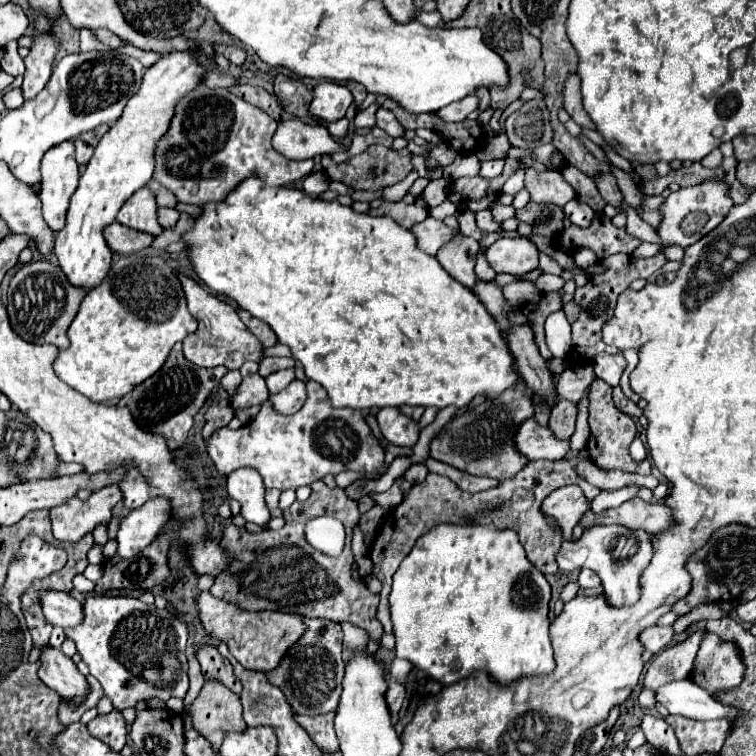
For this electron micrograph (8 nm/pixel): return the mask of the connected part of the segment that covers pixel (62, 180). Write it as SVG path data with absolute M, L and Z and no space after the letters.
M63 141L43 155L41 161L41 191L45 223L59 231L65 225L65 213L69 207L71 193L75 193L79 181L79 165L75 161L73 141Z

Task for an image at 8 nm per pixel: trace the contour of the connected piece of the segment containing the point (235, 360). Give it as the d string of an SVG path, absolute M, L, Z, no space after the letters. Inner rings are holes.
M179 273L177 277L179 277L181 285L183 285L183 293L187 297L187 307L193 313L193 317L197 319L197 323L199 323L197 331L183 339L185 357L191 363L199 365L199 367L225 365L227 369L239 369L243 365L243 361L247 361L247 359L261 361L263 347L255 339L255 335L247 331L247 327L239 319L237 311L227 301L223 301L223 299L211 295L209 291L201 289L201 285L195 279L191 279L191 277L183 275L183 273Z

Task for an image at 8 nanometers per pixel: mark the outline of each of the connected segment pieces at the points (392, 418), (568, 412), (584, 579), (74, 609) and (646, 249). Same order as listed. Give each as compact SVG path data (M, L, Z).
M383 407L377 413L377 423L383 437L395 445L413 447L419 437L419 427L409 417L401 415L397 407Z
M559 399L557 405L551 411L549 429L555 433L555 437L565 441L575 431L575 417L577 417L577 407L573 403L569 403L569 401Z
M581 569L581 573L579 573L579 585L583 589L597 589L601 585L601 581L599 581L599 575L595 571Z
M45 589L39 595L39 601L43 605L43 615L47 623L51 623L53 627L63 627L63 629L75 627L83 619L81 601L73 599L69 593Z
M641 243L641 245L633 251L633 255L635 255L635 257L647 259L647 257L653 257L655 253L659 253L659 251L661 251L659 245L653 245L653 243Z

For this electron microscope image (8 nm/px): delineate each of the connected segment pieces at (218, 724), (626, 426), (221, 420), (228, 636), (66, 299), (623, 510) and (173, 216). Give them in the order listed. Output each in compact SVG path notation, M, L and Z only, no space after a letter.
M207 679L193 701L183 713L189 711L193 729L207 737L217 749L227 731L243 731L247 725L241 717L241 701L237 693L231 693L221 681Z
M595 379L591 385L591 391L589 391L589 427L591 427L591 437L587 441L587 451L599 469L605 469L605 471L621 469L621 471L629 471L629 473L649 475L649 471L651 471L649 461L635 463L629 457L629 445L637 435L637 425L629 415L621 413L615 407L615 403L611 399L611 387L601 379Z
M219 387L215 397L211 399L211 405L209 405L207 413L205 413L205 419L207 419L205 427L203 427L203 439L205 441L207 441L207 437L211 437L211 433L215 429L225 427L233 419L233 409L229 405L229 397L223 391L223 387Z
M201 591L197 599L199 617L207 631L207 635L213 635L217 641L225 641L229 645L231 655L245 667L253 671L269 673L271 669L277 669L285 653L289 651L299 637L305 633L305 617L299 613L279 613L279 611L247 611L233 603L227 603L223 599L213 597L209 591Z
M39 259L21 265L7 289L7 313L13 331L29 343L51 343L57 347L67 347L67 329L77 315L81 299L87 295L87 291L89 289L71 285L59 265L53 265L51 261Z
M639 497L625 501L623 505L619 505L615 509L607 509L599 515L593 515L591 511L585 513L585 517L581 519L581 525L591 527L593 523L597 523L597 525L619 523L629 529L645 529L647 533L659 533L659 531L665 531L675 525L671 507L667 507L665 501L645 503Z
M167 207L159 209L159 223L161 223L163 229L173 229L177 219L179 219L179 211L177 209L167 209Z

